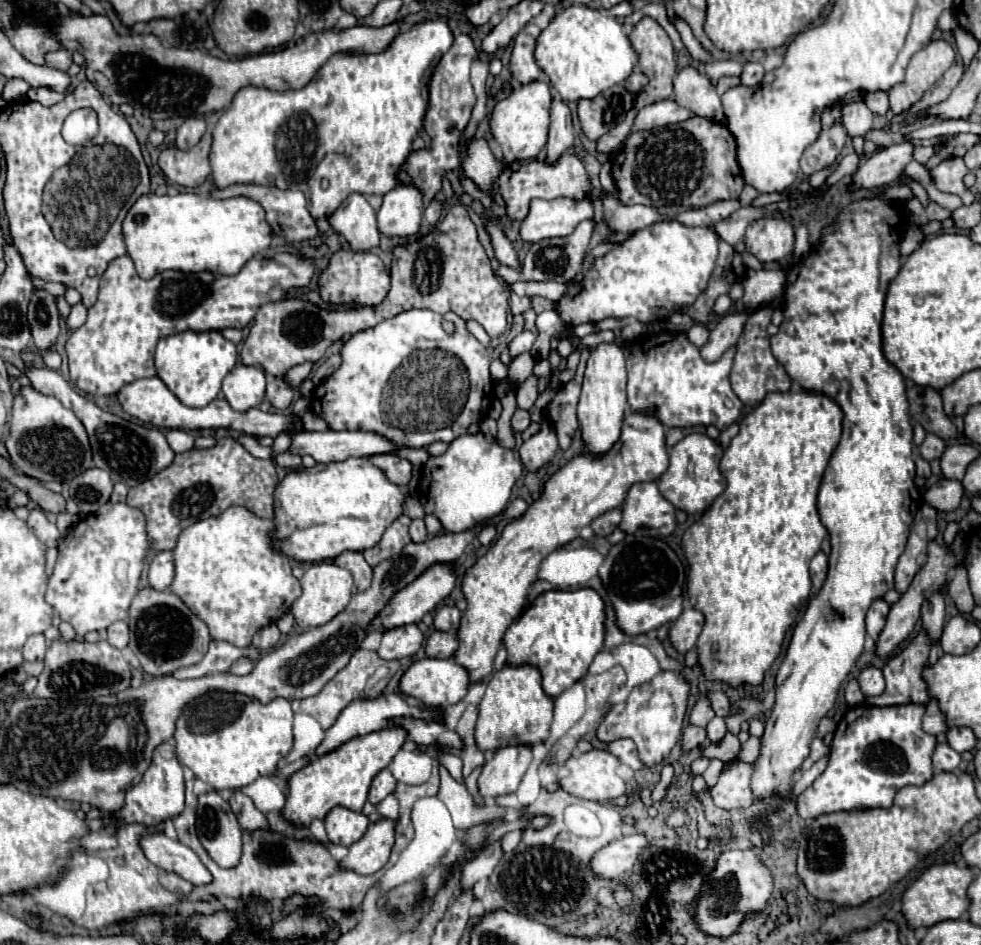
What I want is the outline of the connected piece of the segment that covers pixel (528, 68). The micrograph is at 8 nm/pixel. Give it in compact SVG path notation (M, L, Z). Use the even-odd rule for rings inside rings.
M531 21L515 37L515 47L511 53L511 75L519 83L537 81L541 75L541 67L535 61L535 45L537 45L539 33L541 33L541 27L537 27L535 21Z

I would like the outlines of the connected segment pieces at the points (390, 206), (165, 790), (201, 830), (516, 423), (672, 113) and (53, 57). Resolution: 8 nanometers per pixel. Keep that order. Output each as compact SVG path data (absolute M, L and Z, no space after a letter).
M397 185L385 197L377 213L379 231L387 237L415 235L423 221L423 193L415 185Z
M165 741L153 751L151 767L145 771L143 779L127 791L127 803L121 811L117 811L117 817L121 817L125 823L143 823L143 825L157 825L165 819L173 819L183 811L185 801L185 785L183 785L183 769L177 761L175 745Z
M219 793L199 795L197 835L219 867L233 867L241 855L241 827Z
M517 409L515 411L515 415L513 415L513 431L517 433L517 431L525 431L527 427L529 427L529 423L531 423L531 417L529 417L529 411L523 411L523 409Z
M663 99L659 103L647 105L639 111L633 129L653 129L653 127L665 127L671 123L679 123L679 121L687 121L691 119L695 113L689 109L683 109L681 105L677 105L673 99Z
M67 49L47 53L45 59L47 59L47 65L49 65L49 67L59 69L59 71L63 71L63 73L67 73L67 71L69 71L69 65L73 63L73 59L71 59L71 51L67 51Z

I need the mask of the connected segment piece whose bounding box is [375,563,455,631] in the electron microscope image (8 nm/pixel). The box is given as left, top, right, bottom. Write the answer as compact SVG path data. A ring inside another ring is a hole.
M435 563L431 565L423 575L419 575L419 579L415 579L415 583L409 583L403 591L399 591L399 595L395 595L395 599L391 599L391 603L387 603L387 611L383 611L383 615L379 615L379 627L377 629L391 629L391 627L401 627L401 625L409 625L409 623L419 623L423 619L423 615L431 613L437 609L437 605L455 589L455 569L451 563Z

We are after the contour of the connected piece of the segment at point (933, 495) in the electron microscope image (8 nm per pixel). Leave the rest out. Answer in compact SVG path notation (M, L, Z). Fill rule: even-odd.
M949 479L937 481L925 493L925 501L937 511L955 511L961 503L961 497L963 497L961 481L949 481Z

